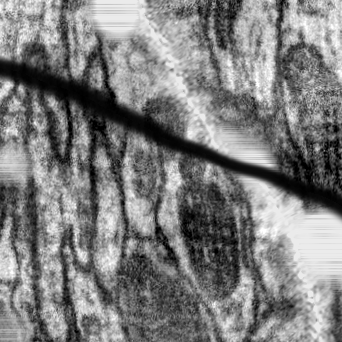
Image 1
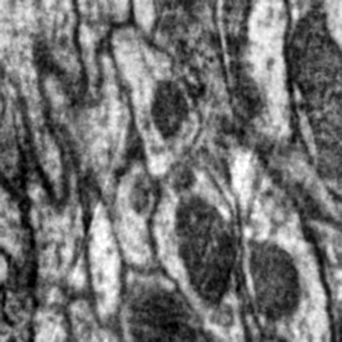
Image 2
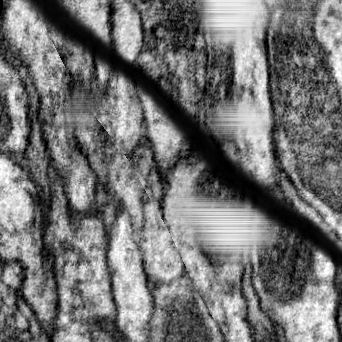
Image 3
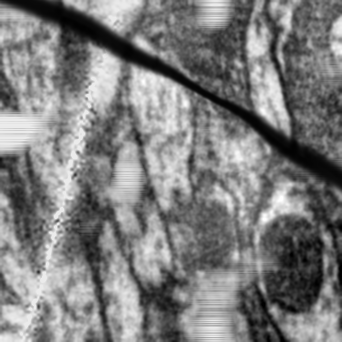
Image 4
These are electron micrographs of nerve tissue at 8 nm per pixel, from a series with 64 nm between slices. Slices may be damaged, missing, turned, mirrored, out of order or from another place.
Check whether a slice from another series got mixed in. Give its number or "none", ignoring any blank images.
none

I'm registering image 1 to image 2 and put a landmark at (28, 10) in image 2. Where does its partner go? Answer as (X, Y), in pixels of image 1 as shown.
(23, 38)

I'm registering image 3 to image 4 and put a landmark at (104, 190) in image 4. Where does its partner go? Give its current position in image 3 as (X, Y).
(120, 207)

